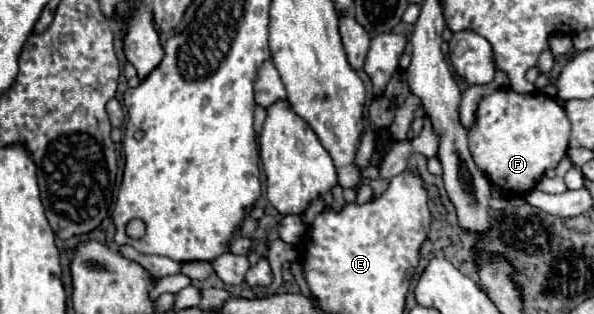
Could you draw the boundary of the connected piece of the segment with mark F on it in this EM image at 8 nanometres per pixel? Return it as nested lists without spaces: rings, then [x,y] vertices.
[[[509,87],[497,89],[481,101],[477,123],[469,133],[469,149],[477,167],[503,195],[525,195],[549,167],[557,167],[567,151],[569,121],[565,109],[549,95],[519,95]]]

